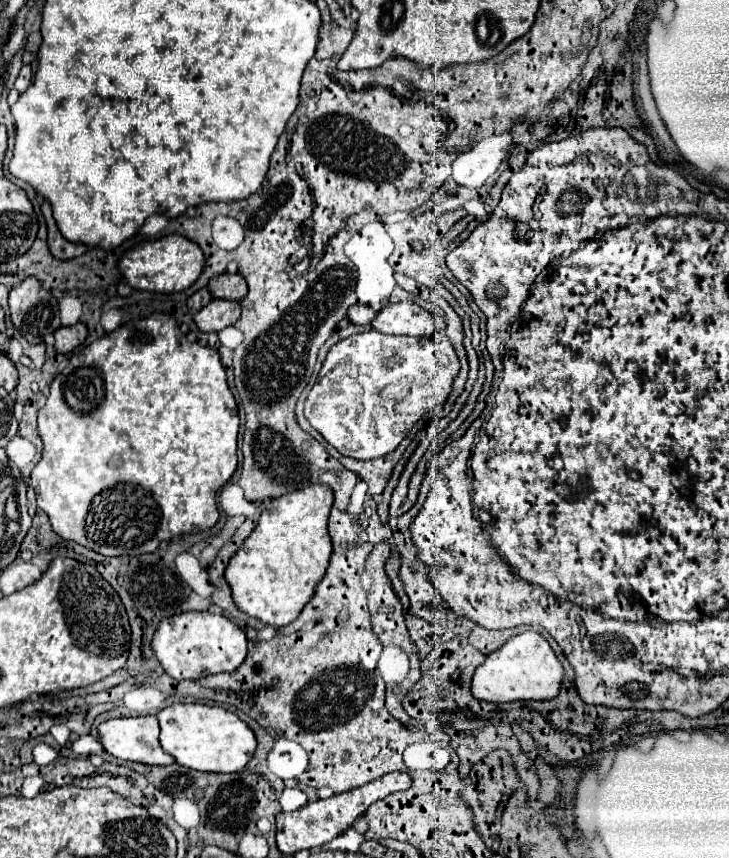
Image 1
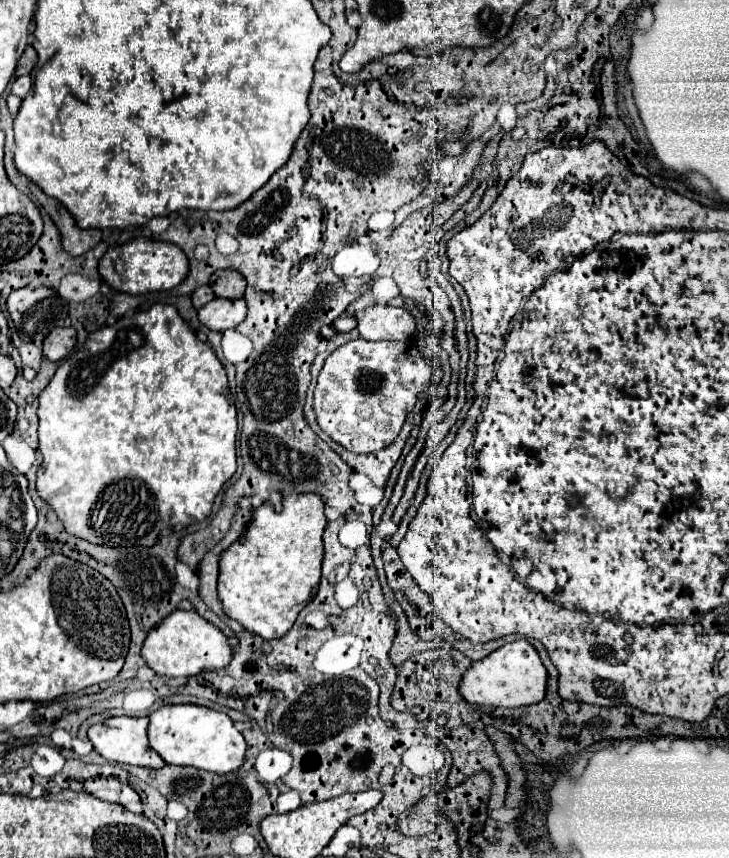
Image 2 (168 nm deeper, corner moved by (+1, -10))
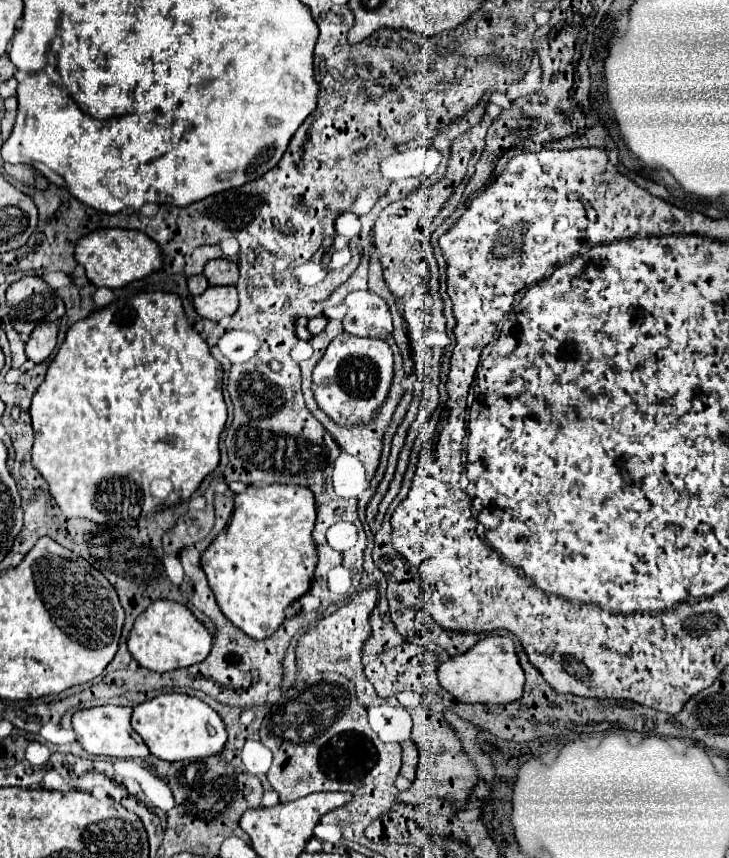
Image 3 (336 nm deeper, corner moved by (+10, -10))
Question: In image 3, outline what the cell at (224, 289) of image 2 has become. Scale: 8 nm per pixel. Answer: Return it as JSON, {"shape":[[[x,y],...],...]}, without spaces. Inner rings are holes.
{"shape":[[[212,259],[204,267],[204,275],[210,285],[236,285],[238,265],[230,259]]]}

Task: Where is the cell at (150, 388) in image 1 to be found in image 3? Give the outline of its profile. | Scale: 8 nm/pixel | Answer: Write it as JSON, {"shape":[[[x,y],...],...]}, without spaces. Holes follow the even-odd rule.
{"shape":[[[150,291],[150,293],[138,293],[128,301],[112,301],[108,307],[98,309],[90,313],[90,317],[76,321],[66,331],[66,339],[62,347],[58,349],[56,357],[52,359],[44,383],[38,387],[36,395],[32,397],[32,427],[34,427],[34,449],[32,449],[32,463],[42,473],[42,477],[50,485],[50,493],[54,501],[60,505],[66,517],[86,517],[98,523],[108,525],[136,525],[140,517],[148,517],[152,511],[158,509],[158,505],[176,505],[178,501],[188,499],[202,479],[212,473],[220,463],[220,451],[218,451],[218,437],[226,423],[226,403],[222,395],[222,365],[212,357],[208,343],[200,337],[200,333],[188,323],[182,301],[176,293],[166,291]],[[154,479],[170,479],[174,489],[168,495],[166,501],[158,503],[150,495],[150,483]]]}

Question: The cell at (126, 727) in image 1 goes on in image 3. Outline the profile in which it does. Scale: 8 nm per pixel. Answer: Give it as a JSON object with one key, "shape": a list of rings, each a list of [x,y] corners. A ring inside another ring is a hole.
{"shape":[[[102,705],[76,711],[72,715],[72,729],[76,733],[78,743],[92,755],[108,755],[108,757],[140,757],[146,759],[150,755],[146,743],[140,735],[130,727],[132,707],[120,705]]]}

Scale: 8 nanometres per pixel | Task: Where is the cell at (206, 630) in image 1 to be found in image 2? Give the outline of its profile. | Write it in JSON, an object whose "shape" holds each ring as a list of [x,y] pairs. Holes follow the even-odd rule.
{"shape":[[[175,611],[147,635],[141,655],[157,675],[193,677],[203,671],[219,671],[221,667],[227,667],[233,649],[227,643],[227,637],[197,611]]]}

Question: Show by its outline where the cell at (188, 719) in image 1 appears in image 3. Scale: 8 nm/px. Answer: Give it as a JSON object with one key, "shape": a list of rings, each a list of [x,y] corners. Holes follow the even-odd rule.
{"shape":[[[184,693],[156,695],[154,699],[136,705],[132,711],[132,729],[144,739],[150,753],[164,761],[202,759],[216,755],[226,743],[226,727],[220,715],[198,697]]]}

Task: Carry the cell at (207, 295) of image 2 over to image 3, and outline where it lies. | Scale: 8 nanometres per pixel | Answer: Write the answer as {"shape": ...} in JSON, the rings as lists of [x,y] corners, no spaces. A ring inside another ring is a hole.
{"shape":[[[200,273],[200,275],[192,275],[190,279],[188,279],[188,289],[190,289],[190,293],[196,297],[196,295],[200,295],[200,293],[204,293],[206,289],[208,289],[208,279]]]}

